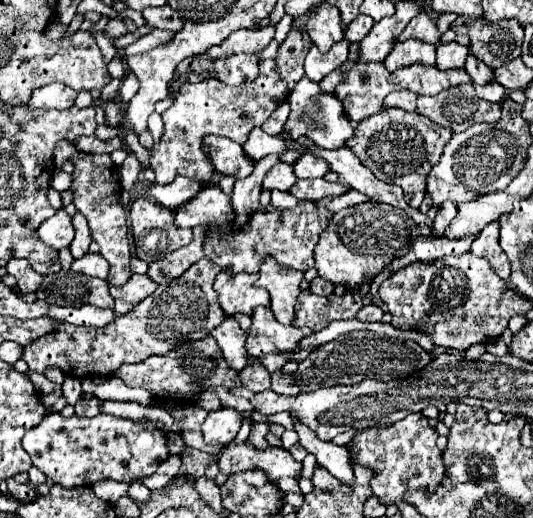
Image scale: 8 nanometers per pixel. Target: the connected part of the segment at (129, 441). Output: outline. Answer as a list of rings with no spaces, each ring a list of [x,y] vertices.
[[[50,413],[42,419],[36,429],[30,429],[22,447],[30,455],[32,463],[54,483],[64,487],[76,485],[94,485],[102,479],[112,481],[134,481],[138,477],[152,475],[162,461],[168,459],[166,435],[156,431],[142,431],[142,423],[134,423],[130,419],[120,419],[114,415],[96,415],[92,419],[86,417],[70,417],[64,419],[60,413]]]

